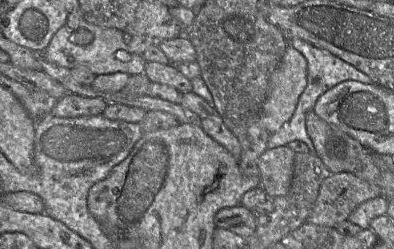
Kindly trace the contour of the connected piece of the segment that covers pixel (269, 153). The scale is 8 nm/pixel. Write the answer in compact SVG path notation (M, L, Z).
M286 145L267 149L258 158L260 184L269 198L288 193L293 178L295 154Z

